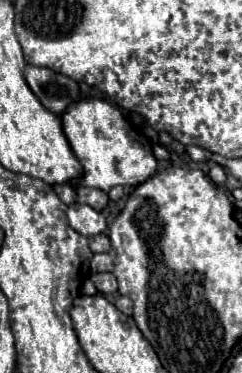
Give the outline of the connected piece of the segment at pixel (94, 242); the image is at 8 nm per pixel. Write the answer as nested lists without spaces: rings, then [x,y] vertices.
[[[97,234],[89,238],[89,248],[93,252],[111,252],[111,242],[107,238],[107,234]]]

